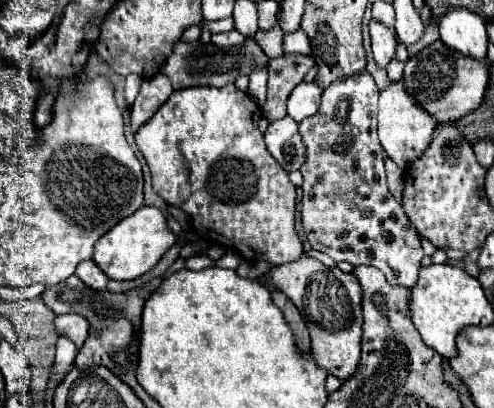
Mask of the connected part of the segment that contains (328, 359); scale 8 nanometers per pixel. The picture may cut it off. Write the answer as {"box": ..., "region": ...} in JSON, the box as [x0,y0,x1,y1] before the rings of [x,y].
{"box":[266,257,362,379],"region":[[[300,257],[298,261],[292,263],[284,263],[280,267],[274,267],[266,279],[270,281],[270,285],[274,285],[276,289],[280,289],[304,315],[306,325],[310,329],[310,339],[312,339],[312,357],[316,359],[316,363],[326,369],[330,375],[338,377],[338,379],[350,379],[356,371],[356,365],[360,361],[360,349],[362,349],[362,289],[360,283],[356,281],[356,277],[352,273],[344,273],[338,267],[326,267],[316,259],[310,257]]]}

